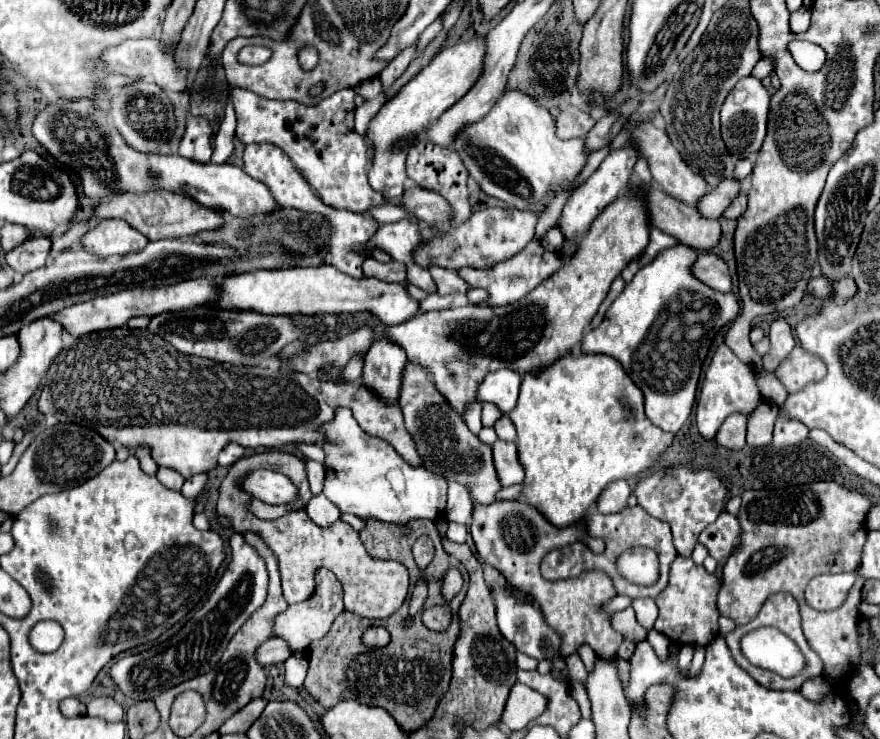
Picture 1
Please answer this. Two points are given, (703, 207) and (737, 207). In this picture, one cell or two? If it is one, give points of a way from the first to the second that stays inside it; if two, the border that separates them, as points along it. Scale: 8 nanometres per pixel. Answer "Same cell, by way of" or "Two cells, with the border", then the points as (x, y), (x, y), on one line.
Two cells, with the border (723, 216), (724, 211), (728, 208), (728, 205), (730, 205), (730, 203), (740, 194), (740, 191), (745, 188)

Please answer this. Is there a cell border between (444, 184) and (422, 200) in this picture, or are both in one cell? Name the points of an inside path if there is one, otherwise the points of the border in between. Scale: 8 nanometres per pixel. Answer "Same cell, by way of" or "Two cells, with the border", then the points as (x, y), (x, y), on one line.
Two cells, with the border (418, 186), (425, 188), (425, 190), (436, 191), (437, 194), (440, 194), (449, 203), (453, 213), (451, 228)

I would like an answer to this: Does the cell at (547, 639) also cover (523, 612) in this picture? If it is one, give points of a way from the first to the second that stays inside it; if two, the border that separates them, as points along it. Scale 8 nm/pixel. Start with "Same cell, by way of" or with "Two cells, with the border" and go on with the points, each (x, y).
Same cell, by way of (538, 625)

